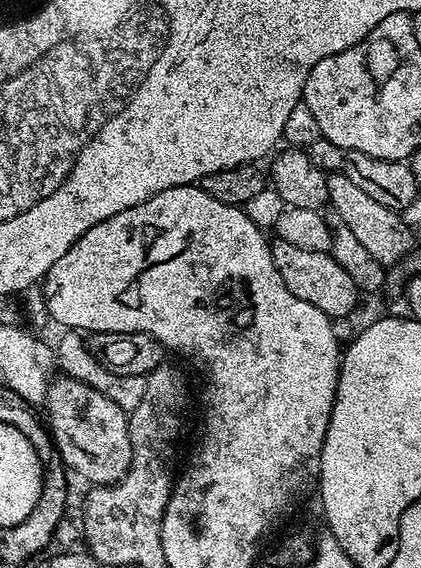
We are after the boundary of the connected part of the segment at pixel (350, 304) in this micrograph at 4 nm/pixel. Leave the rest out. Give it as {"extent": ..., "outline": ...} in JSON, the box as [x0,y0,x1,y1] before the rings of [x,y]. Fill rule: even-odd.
{"extent":[272,239,358,318],"outline":[[[273,239],[272,257],[278,274],[282,274],[282,282],[286,282],[286,290],[294,294],[294,298],[302,298],[302,302],[310,302],[310,306],[318,306],[330,318],[336,316],[348,316],[356,308],[356,296],[358,289],[354,278],[334,262],[334,258],[328,252],[315,252],[314,250],[302,250],[298,246],[290,246],[290,242]]]}

